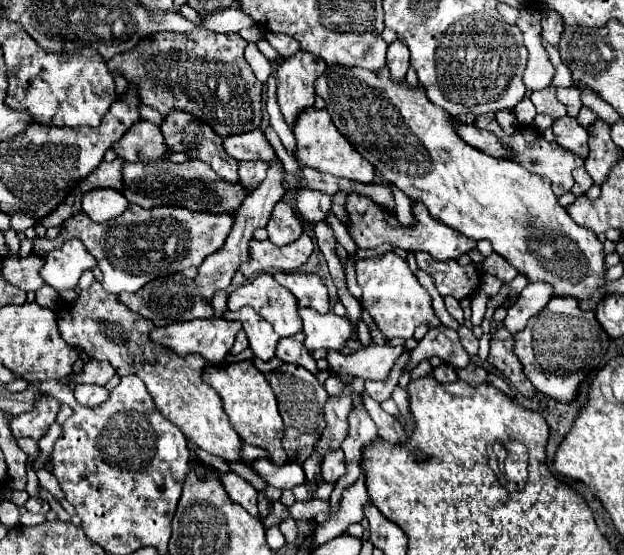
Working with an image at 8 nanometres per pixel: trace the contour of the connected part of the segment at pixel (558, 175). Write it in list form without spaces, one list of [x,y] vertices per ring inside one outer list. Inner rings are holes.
[[[494,113],[478,115],[478,117],[476,117],[476,121],[474,121],[474,125],[476,125],[476,127],[480,127],[480,129],[488,129],[488,131],[496,133],[496,137],[500,137],[502,145],[504,145],[504,147],[508,147],[508,149],[512,151],[512,161],[516,161],[518,165],[526,167],[526,169],[528,169],[528,171],[532,171],[532,173],[538,173],[538,175],[548,177],[548,179],[550,179],[550,183],[552,183],[552,191],[554,191],[554,195],[556,195],[556,197],[560,197],[560,195],[564,195],[564,193],[570,193],[570,191],[572,191],[572,185],[574,185],[572,171],[574,171],[576,167],[584,165],[584,161],[582,161],[580,157],[576,157],[574,153],[570,153],[570,151],[562,149],[558,143],[548,143],[548,141],[546,141],[546,139],[544,139],[544,137],[542,137],[542,135],[540,135],[534,127],[518,127],[518,129],[516,129],[516,133],[514,133],[512,137],[506,137],[506,135],[502,133],[502,129],[498,127]]]

